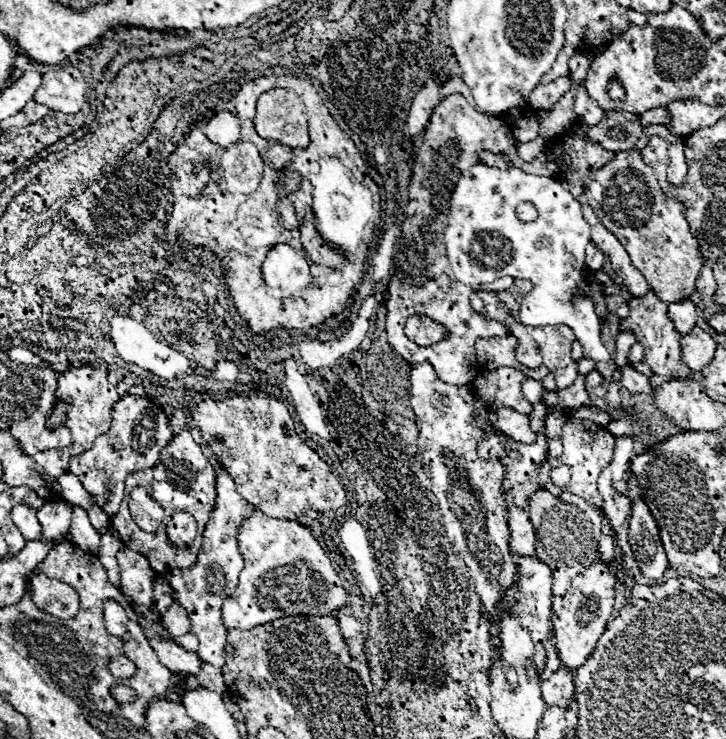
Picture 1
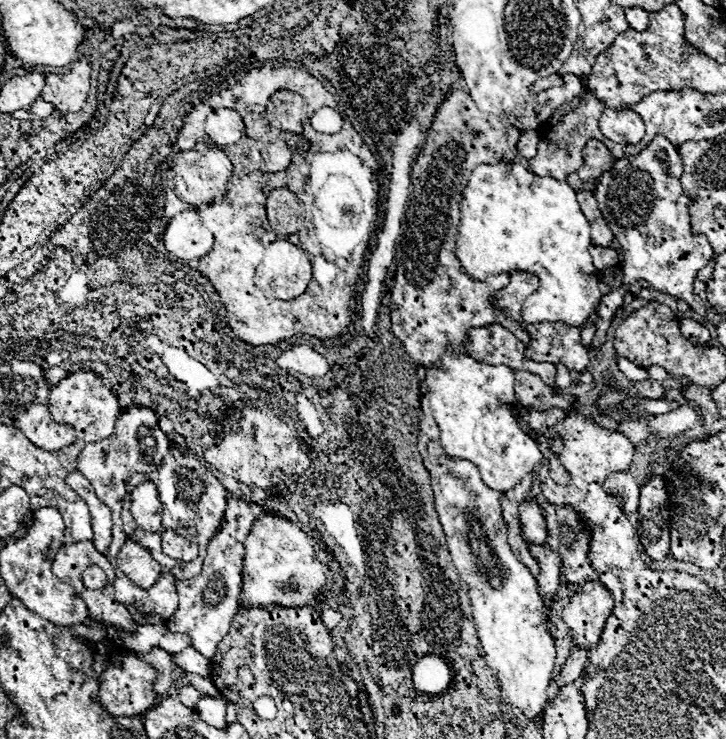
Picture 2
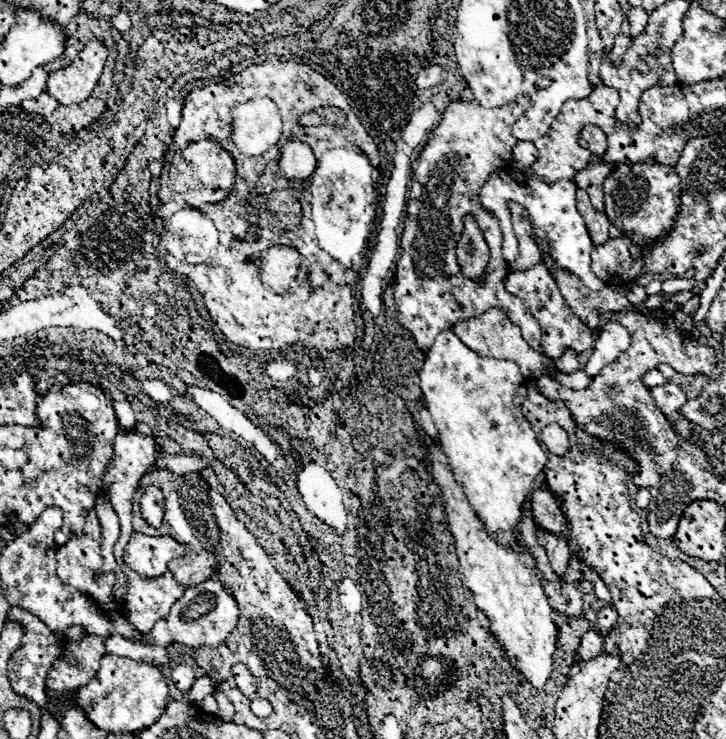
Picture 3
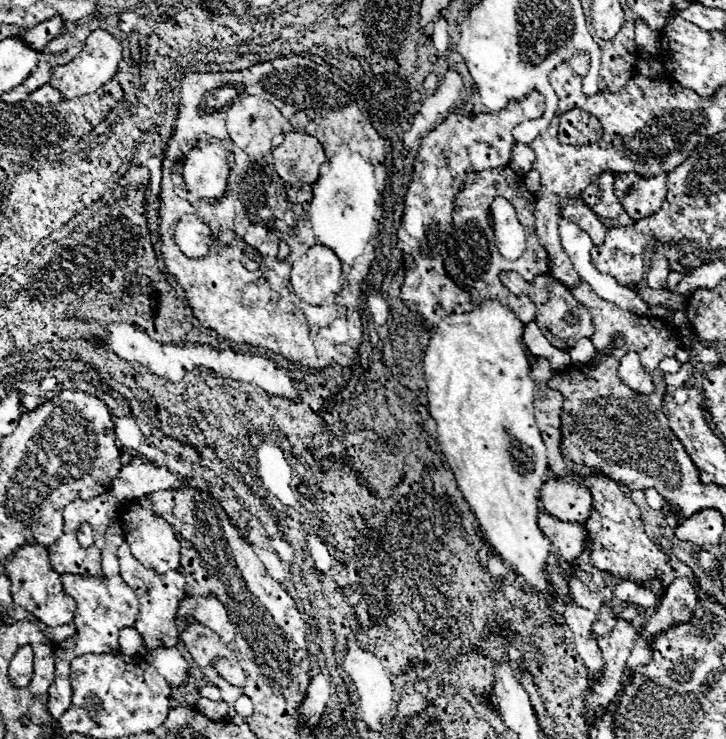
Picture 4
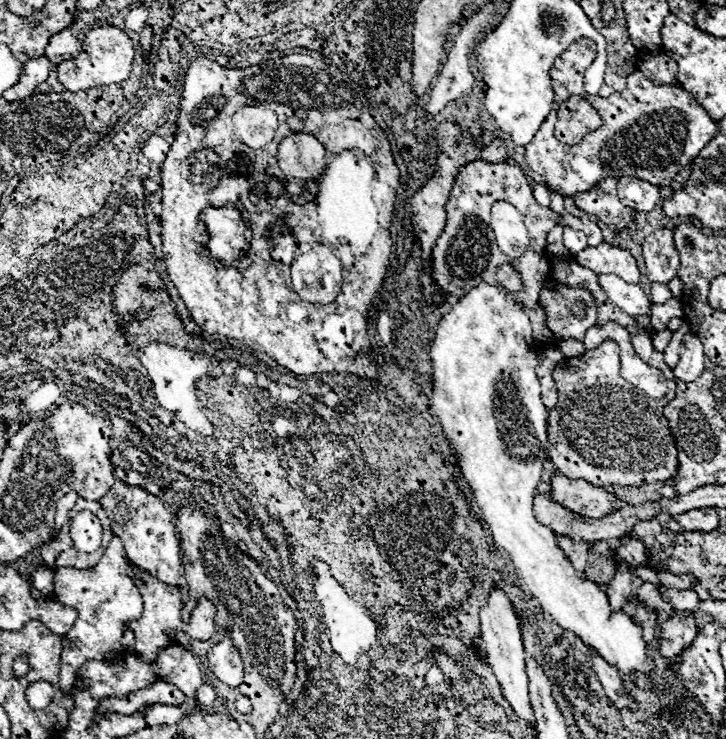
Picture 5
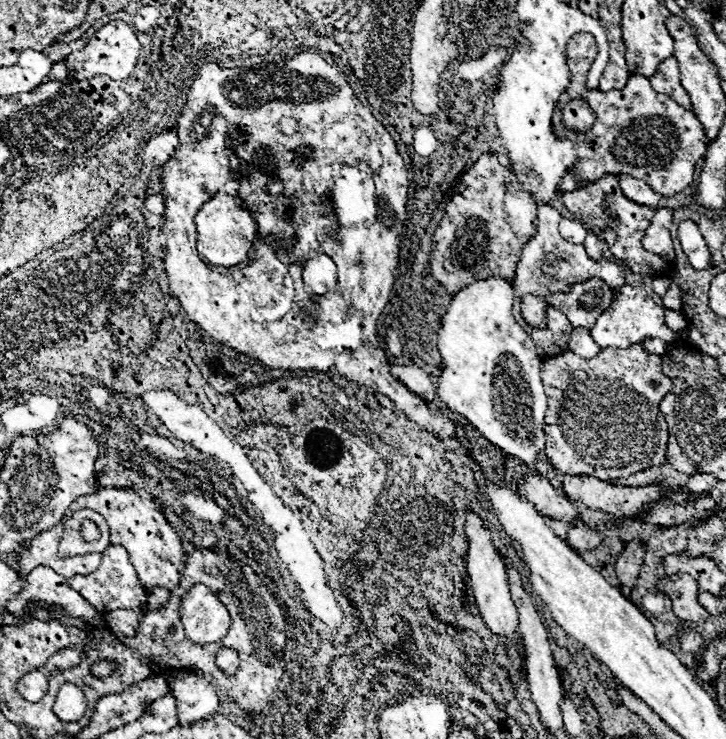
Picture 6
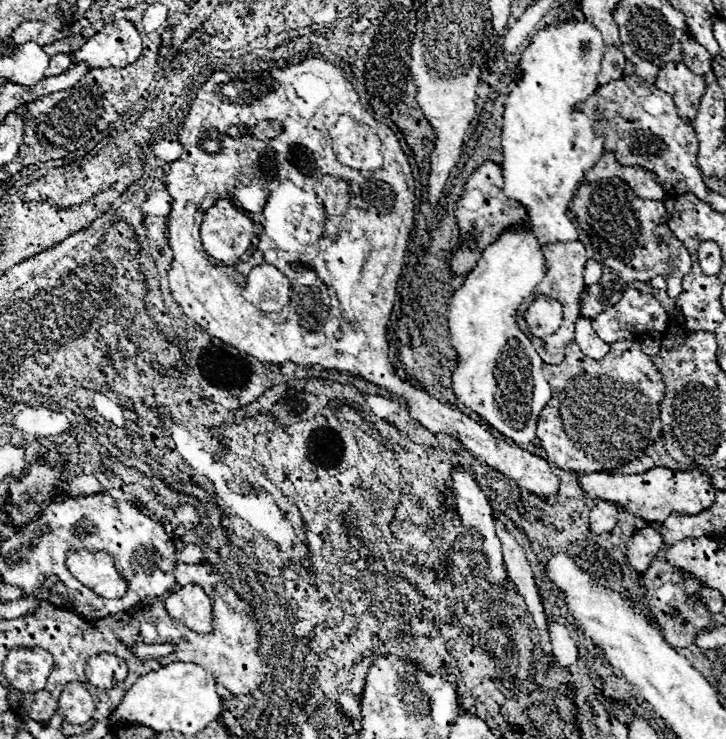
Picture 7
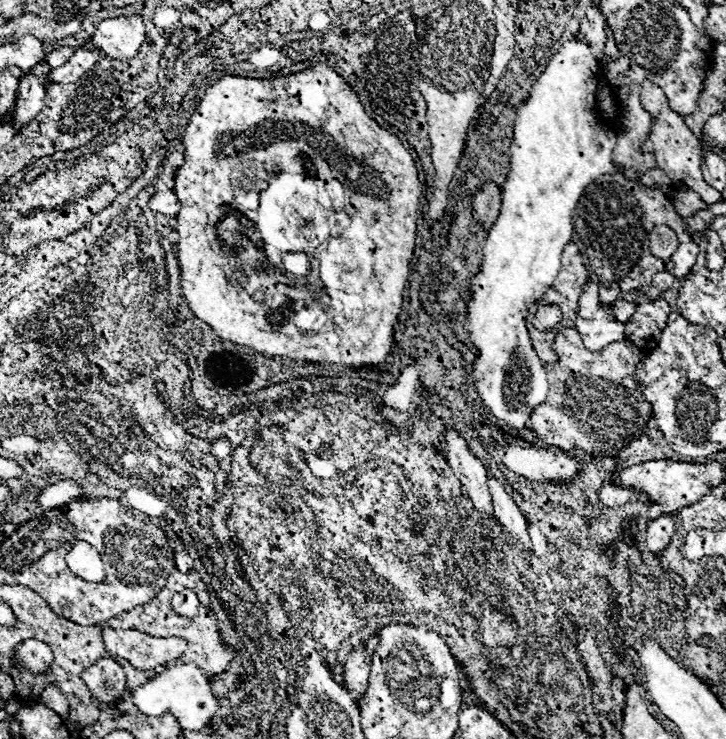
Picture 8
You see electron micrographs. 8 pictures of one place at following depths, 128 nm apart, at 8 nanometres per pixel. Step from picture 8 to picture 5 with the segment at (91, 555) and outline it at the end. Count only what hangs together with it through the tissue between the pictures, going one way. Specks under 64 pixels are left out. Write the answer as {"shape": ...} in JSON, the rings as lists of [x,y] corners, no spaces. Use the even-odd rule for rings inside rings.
{"shape":[[[116,536],[110,540],[108,548],[104,550],[100,564],[90,570],[75,568],[58,568],[54,570],[54,596],[60,604],[72,606],[78,610],[78,622],[74,630],[66,634],[62,640],[62,654],[60,654],[60,690],[68,694],[74,684],[76,670],[90,658],[96,660],[110,660],[116,654],[124,652],[122,648],[122,634],[124,624],[138,620],[142,614],[142,596],[134,586],[132,578],[126,574],[124,562],[124,546],[122,540]]]}

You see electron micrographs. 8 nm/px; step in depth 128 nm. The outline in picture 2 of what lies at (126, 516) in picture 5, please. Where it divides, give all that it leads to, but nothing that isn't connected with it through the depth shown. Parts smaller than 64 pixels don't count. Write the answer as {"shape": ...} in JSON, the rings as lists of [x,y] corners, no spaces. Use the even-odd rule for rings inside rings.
{"shape":[[[166,530],[161,534],[161,545],[164,554],[178,558],[178,560],[194,560],[198,556],[196,542],[188,540],[186,536],[176,534],[174,530]],[[128,540],[116,558],[116,566],[140,588],[150,588],[162,574],[162,568],[158,562],[152,560],[150,552],[136,544],[134,540]]]}

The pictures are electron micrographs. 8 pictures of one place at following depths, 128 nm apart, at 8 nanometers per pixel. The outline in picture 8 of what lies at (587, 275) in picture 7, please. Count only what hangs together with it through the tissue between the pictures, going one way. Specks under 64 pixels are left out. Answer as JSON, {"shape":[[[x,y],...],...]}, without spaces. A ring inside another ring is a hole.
{"shape":[[[588,280],[582,288],[580,310],[574,320],[584,346],[594,352],[604,350],[608,344],[624,338],[624,326],[614,322],[610,306],[600,306],[598,300],[598,284]]]}

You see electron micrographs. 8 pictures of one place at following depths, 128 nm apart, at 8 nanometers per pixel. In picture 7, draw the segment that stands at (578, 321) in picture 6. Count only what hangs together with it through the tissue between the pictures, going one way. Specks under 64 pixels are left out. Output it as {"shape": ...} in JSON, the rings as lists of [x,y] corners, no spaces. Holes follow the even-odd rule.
{"shape":[[[608,178],[580,186],[568,206],[568,210],[578,218],[580,228],[594,240],[604,240],[606,244],[594,244],[602,252],[602,264],[612,270],[614,276],[602,276],[596,292],[596,284],[588,286],[580,294],[580,316],[594,318],[606,308],[618,302],[618,294],[628,282],[646,282],[654,276],[664,276],[668,280],[668,296],[676,300],[680,296],[680,282],[690,272],[692,260],[688,250],[680,240],[672,236],[666,226],[658,226],[658,220],[666,214],[666,208],[658,200],[638,198],[620,178]]]}

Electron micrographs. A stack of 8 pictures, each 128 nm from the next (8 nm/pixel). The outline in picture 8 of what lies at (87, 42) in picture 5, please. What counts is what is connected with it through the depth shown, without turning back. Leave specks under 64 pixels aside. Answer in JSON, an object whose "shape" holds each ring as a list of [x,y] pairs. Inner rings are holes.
{"shape":[[[130,14],[100,22],[90,44],[102,50],[112,60],[130,60],[138,54],[144,42],[144,22],[140,16]]]}

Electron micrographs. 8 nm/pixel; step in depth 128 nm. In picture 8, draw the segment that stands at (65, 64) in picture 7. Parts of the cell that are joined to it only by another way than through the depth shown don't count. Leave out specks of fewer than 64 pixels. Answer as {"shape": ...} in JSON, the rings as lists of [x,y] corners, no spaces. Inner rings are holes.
{"shape":[[[70,46],[54,48],[54,50],[48,54],[48,64],[50,64],[50,68],[54,70],[54,68],[62,66],[62,64],[72,56],[72,54],[74,54],[74,48],[70,48]]]}

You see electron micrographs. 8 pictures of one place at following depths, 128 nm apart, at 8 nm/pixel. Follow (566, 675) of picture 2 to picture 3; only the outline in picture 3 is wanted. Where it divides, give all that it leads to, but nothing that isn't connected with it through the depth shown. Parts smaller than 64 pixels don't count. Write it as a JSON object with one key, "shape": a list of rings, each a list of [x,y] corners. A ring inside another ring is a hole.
{"shape":[[[588,630],[580,640],[578,662],[588,662],[590,658],[596,658],[602,652],[602,642],[604,642],[604,634]]]}

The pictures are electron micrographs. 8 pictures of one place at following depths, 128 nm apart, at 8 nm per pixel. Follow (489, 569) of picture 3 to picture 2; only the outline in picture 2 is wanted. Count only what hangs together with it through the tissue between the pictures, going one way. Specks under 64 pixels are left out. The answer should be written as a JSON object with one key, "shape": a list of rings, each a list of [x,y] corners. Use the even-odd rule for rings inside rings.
{"shape":[[[422,398],[420,408],[418,452],[432,478],[436,510],[454,566],[458,568],[460,578],[468,584],[470,606],[486,654],[486,664],[500,682],[502,704],[516,706],[528,720],[534,720],[550,700],[546,690],[552,680],[556,654],[536,578],[508,544],[508,530],[500,512],[502,494],[482,482],[478,468],[472,466],[470,460],[446,454],[440,442],[440,428],[432,418],[430,402]]]}

